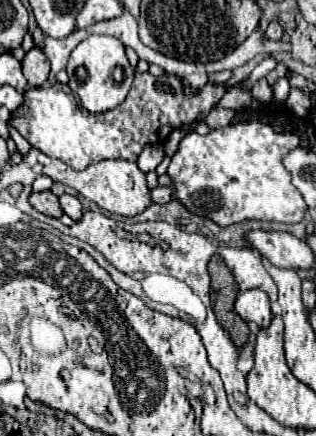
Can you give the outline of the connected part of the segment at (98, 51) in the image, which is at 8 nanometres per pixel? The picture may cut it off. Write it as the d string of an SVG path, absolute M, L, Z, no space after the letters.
M108 35L86 37L70 53L66 71L70 77L70 81L68 81L70 89L80 97L82 107L88 109L90 113L102 113L102 111L110 111L110 109L118 107L126 99L132 79L134 79L134 69L126 61L124 45L116 37L108 37Z

